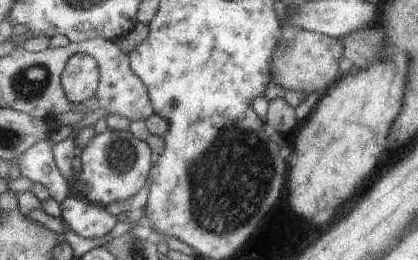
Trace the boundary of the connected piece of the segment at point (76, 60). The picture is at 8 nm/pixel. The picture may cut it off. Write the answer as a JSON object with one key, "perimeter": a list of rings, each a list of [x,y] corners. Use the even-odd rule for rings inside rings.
{"perimeter":[[[83,53],[73,54],[64,63],[60,84],[70,102],[89,99],[96,90],[98,69],[95,59]]]}

